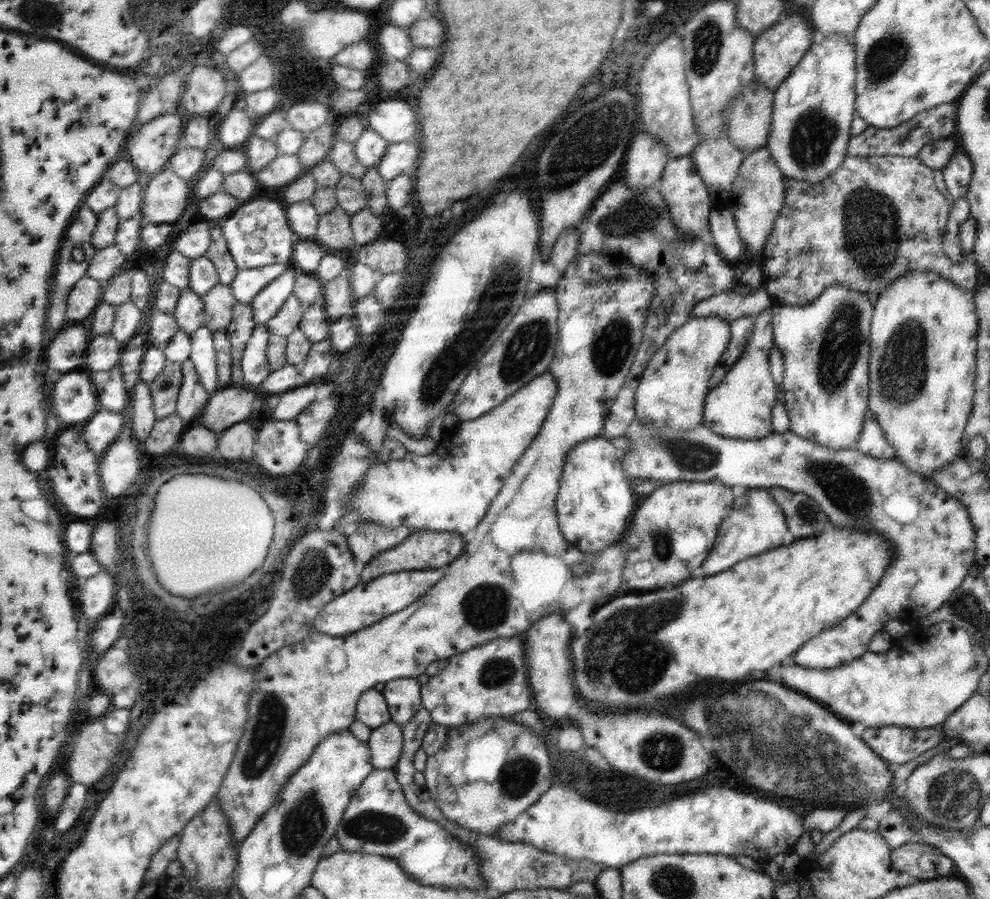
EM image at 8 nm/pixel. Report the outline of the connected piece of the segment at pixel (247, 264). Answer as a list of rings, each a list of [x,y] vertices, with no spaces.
[[[254,198],[244,206],[239,206],[222,223],[221,229],[228,250],[239,269],[277,264],[291,265],[294,246],[302,240],[289,225],[285,204],[278,204],[276,200],[268,198]]]

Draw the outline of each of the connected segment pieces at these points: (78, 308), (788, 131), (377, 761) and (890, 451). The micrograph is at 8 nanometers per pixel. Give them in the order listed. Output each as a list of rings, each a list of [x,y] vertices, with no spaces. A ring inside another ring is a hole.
[[[86,275],[72,287],[67,300],[66,316],[77,323],[84,320],[102,303],[104,286]]]
[[[841,34],[824,36],[818,44],[810,45],[797,66],[776,89],[766,148],[785,177],[817,186],[842,164],[851,138],[850,124],[856,113],[855,60],[854,45],[848,42],[845,36]]]
[[[394,721],[372,729],[367,742],[375,769],[393,770],[403,749],[401,726]]]
[[[872,415],[864,421],[862,432],[855,447],[868,456],[880,459],[896,459],[893,446],[886,440],[884,430]]]

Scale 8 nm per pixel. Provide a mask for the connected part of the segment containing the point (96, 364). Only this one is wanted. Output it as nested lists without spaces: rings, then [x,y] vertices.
[[[110,333],[93,335],[87,348],[88,364],[96,372],[110,370],[118,366],[124,344],[118,342]]]

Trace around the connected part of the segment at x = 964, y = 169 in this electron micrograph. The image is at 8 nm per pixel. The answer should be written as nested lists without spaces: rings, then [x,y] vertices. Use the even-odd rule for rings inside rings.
[[[956,152],[951,156],[942,173],[948,197],[960,198],[967,195],[973,175],[973,164],[968,155],[964,152]]]

